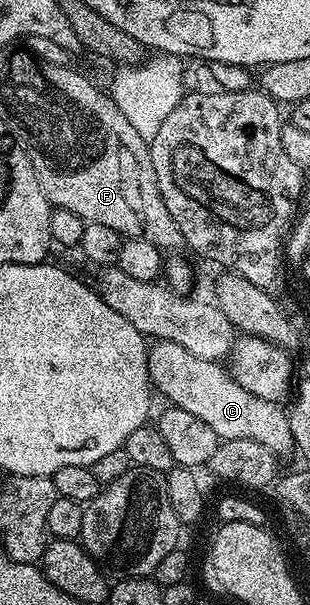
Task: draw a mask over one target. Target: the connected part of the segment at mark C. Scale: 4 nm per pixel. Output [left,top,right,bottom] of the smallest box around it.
[148,341,294,452]

